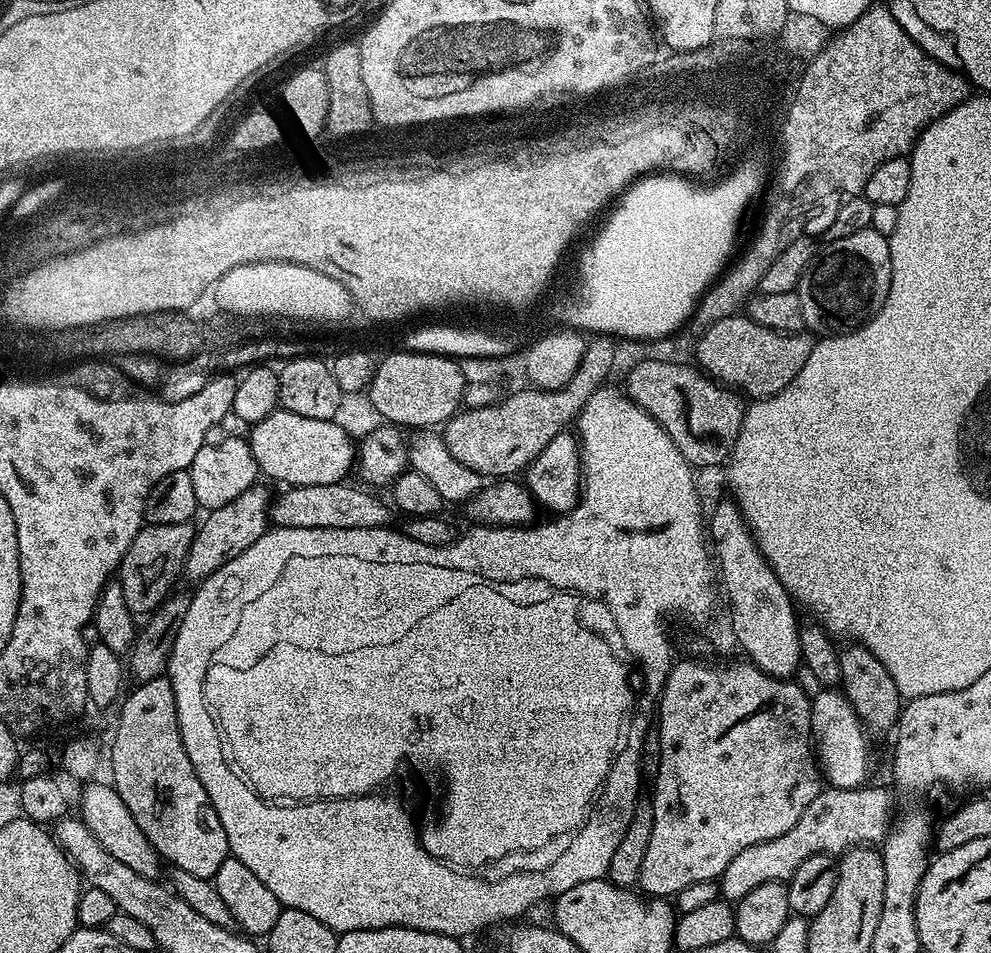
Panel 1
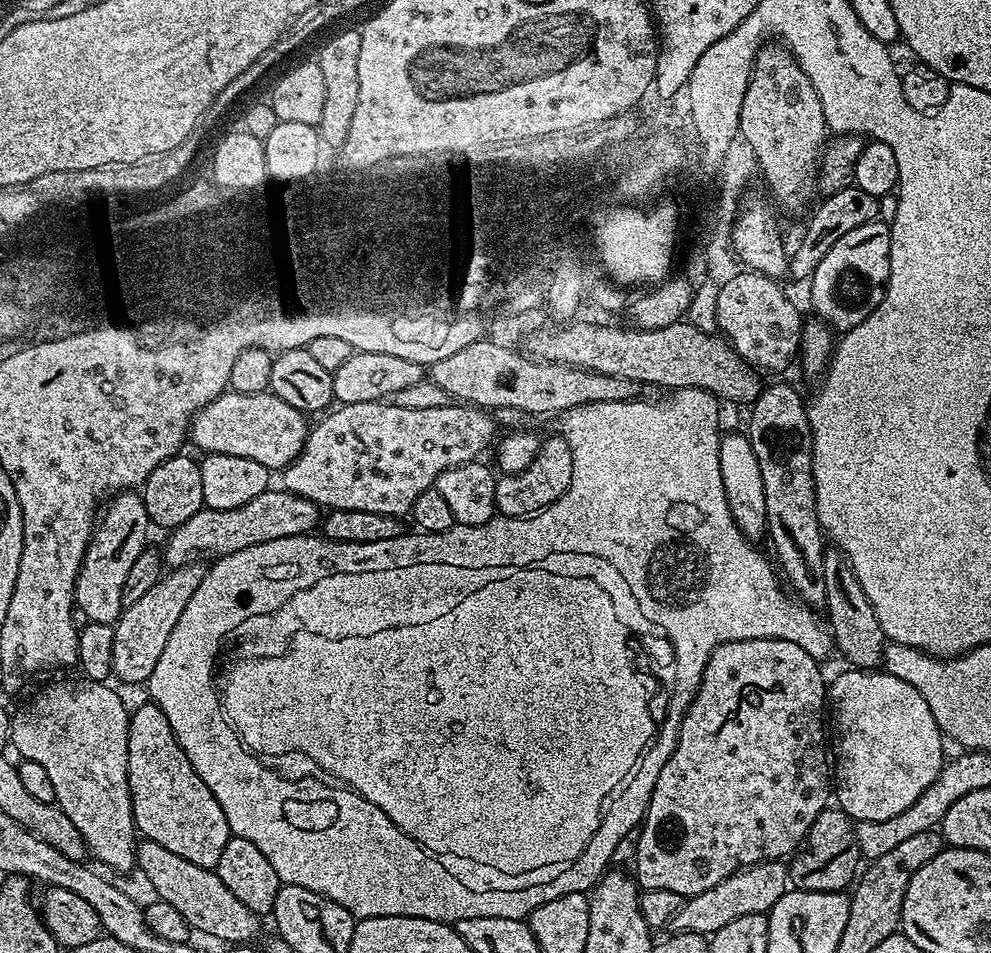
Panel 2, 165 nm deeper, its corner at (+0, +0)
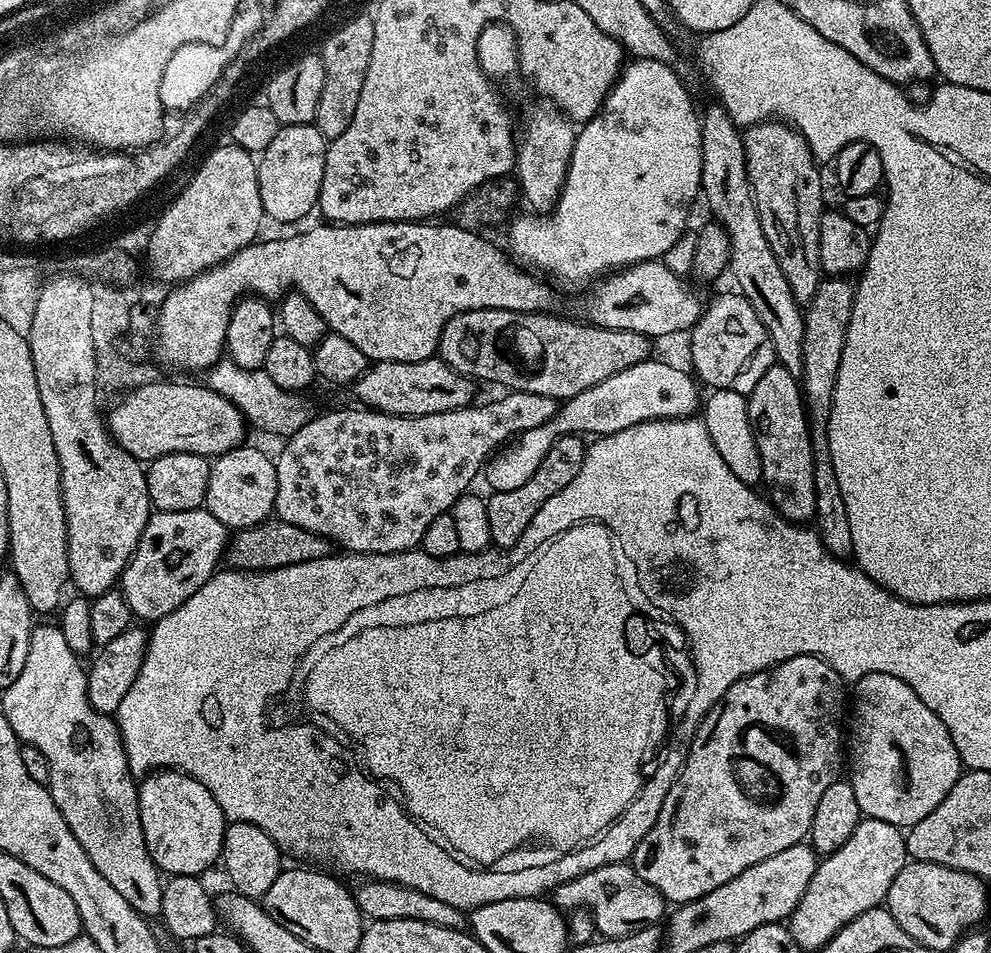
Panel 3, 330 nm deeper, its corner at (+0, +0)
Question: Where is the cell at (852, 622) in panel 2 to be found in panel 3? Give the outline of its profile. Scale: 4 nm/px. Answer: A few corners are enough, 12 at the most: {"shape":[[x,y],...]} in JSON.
{"shape":[[821,279],[803,309],[802,395],[814,454],[814,527],[853,555],[828,423],[856,284]]}

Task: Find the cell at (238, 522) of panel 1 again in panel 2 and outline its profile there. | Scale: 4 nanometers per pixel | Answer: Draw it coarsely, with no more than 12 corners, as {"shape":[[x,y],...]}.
{"shape":[[207,563],[165,571],[114,625],[112,676],[144,684]]}

